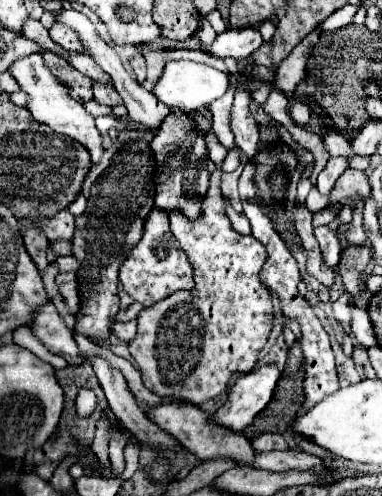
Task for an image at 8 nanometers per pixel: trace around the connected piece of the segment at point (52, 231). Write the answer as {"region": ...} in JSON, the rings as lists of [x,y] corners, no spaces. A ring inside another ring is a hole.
{"region":[[[69,208],[59,210],[51,218],[47,218],[39,210],[35,210],[35,216],[37,216],[37,218],[33,218],[35,230],[41,232],[43,236],[47,236],[49,242],[55,242],[55,240],[71,240],[73,238],[75,216],[69,212]]]}

